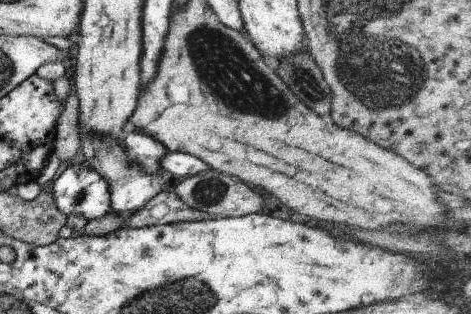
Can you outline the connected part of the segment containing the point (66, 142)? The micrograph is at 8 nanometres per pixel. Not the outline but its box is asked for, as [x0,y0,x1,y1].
[52,92,81,162]

